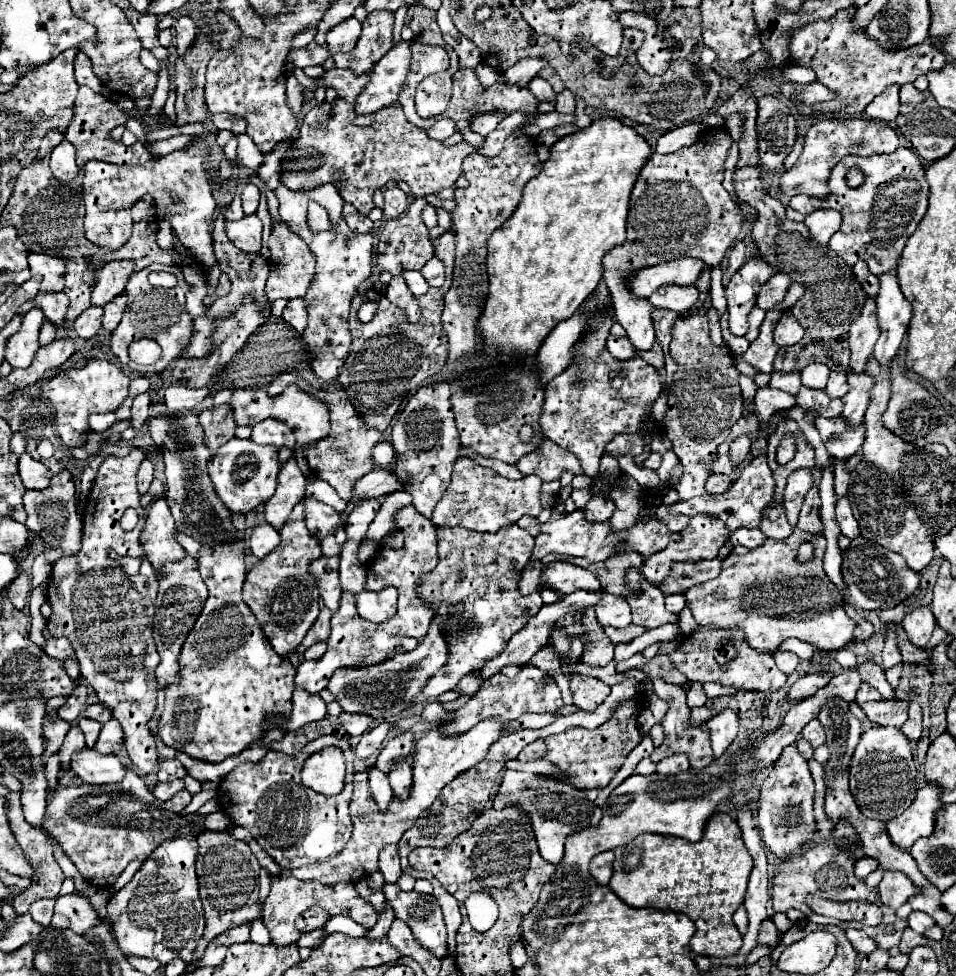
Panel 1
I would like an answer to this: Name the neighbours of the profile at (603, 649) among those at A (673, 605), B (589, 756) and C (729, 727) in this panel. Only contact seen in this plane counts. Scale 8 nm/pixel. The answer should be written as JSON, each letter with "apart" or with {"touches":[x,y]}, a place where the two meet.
{"A":"apart","B":"apart","C":"apart"}

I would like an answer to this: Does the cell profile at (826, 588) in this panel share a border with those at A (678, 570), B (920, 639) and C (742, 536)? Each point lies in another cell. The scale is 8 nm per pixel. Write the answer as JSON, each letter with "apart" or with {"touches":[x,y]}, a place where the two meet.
{"A":{"touches":[707,580]},"B":"apart","C":{"touches":[750,548]}}

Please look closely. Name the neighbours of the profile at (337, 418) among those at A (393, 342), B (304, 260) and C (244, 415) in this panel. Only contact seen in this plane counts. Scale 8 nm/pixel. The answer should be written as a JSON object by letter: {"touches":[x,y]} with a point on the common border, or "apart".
{"A":{"touches":[359,412]},"B":"apart","C":{"touches":[310,445]}}

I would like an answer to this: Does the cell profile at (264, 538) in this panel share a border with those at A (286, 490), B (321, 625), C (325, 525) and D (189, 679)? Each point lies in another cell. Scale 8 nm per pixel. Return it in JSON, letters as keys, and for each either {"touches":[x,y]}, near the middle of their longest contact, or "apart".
{"A":{"touches":[269,524]},"B":"apart","C":"apart","D":{"touches":[246,538]}}

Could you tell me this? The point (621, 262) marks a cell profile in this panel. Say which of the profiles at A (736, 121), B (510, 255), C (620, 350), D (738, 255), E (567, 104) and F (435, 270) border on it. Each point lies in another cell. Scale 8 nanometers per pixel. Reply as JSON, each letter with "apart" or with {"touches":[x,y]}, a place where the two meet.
{"A":{"touches":[729,133]},"B":{"touches":[626,217]},"C":{"touches":[632,345]},"D":{"touches":[726,255]},"E":"apart","F":"apart"}

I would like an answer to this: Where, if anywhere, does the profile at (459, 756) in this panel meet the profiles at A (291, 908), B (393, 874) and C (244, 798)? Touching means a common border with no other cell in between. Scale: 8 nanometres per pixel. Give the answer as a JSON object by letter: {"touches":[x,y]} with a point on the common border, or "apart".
{"A":{"touches":[323,883]},"B":{"touches":[381,850]},"C":{"touches":[348,839]}}

